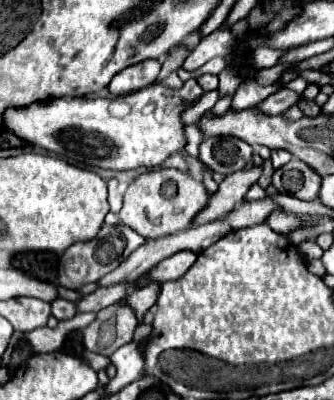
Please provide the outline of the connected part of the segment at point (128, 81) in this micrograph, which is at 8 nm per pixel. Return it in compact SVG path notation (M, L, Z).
M145 60L135 66L129 66L127 70L115 74L115 78L109 82L109 92L115 96L125 96L135 90L147 88L157 80L159 70L161 70L159 60Z

